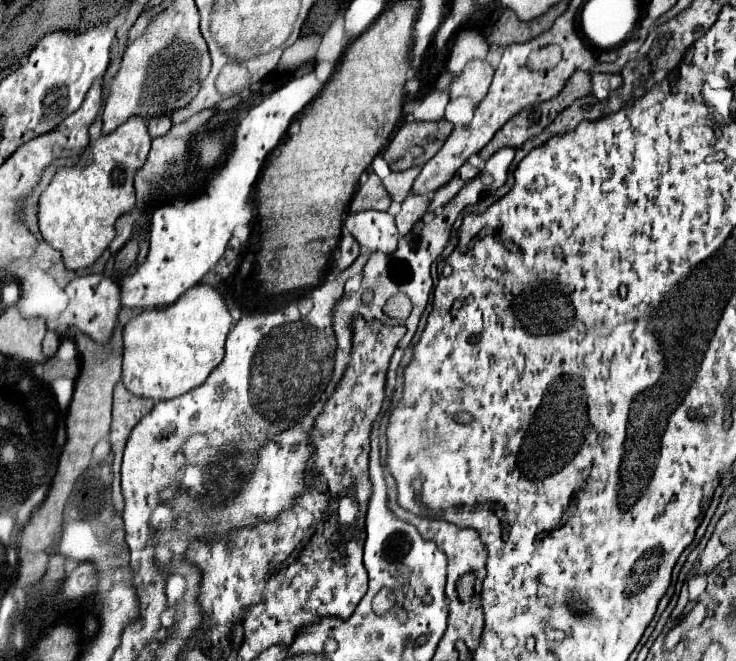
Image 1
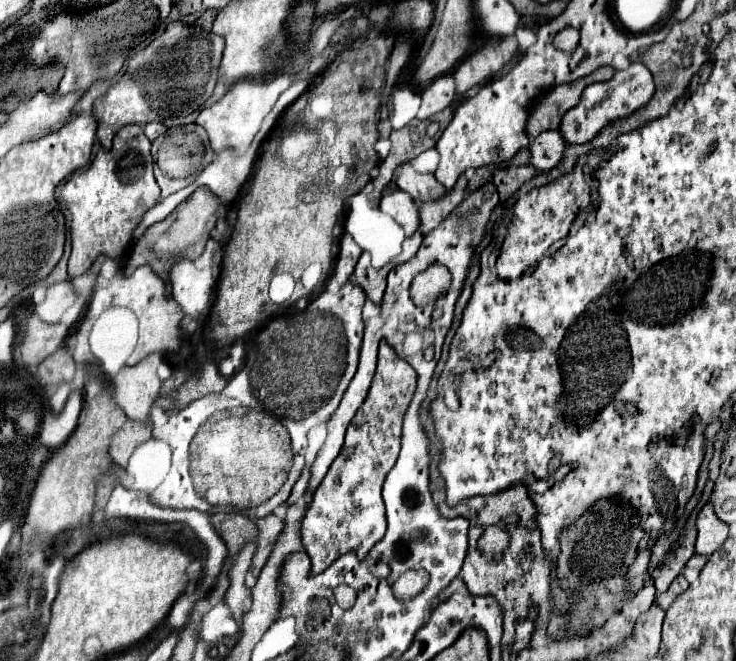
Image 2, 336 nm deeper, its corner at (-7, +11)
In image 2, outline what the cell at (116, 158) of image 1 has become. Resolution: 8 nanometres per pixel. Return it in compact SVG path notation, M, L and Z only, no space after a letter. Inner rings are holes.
M133 123L119 129L113 139L113 147L99 149L91 167L85 173L75 173L61 189L61 201L71 211L71 257L69 257L69 275L83 275L97 255L107 255L117 259L127 247L133 229L139 225L143 213L159 201L159 185L153 177L153 159L151 159L151 141L145 137L143 127Z

